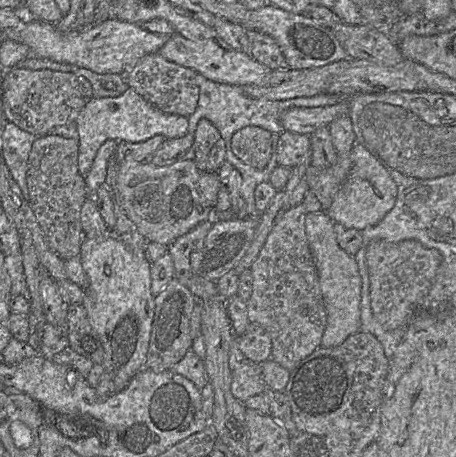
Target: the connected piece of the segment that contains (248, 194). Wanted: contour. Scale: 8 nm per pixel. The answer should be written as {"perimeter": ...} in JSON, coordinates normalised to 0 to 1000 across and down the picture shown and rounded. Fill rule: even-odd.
{"perimeter":[[[502,291],[504,304],[500,326],[496,326],[496,352],[504,357],[531,385],[531,403],[526,409],[526,427],[537,440],[537,475],[564,479],[564,455],[559,451],[557,418],[566,403],[590,398],[594,376],[612,363],[607,357],[607,309],[610,293],[596,295],[596,341],[588,359],[577,370],[561,370],[533,357],[515,341],[507,324],[507,306],[513,291]]]}

